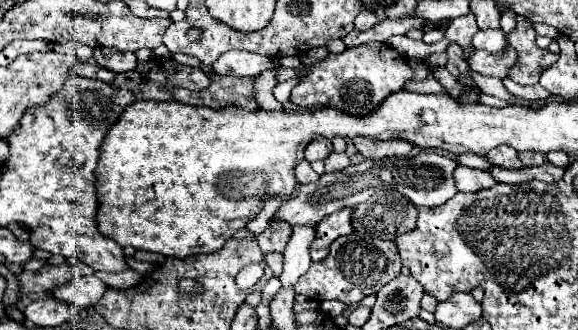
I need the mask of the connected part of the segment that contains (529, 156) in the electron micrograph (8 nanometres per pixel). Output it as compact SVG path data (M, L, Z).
M520 151L518 153L518 159L522 161L522 165L542 165L546 163L546 155L542 153L534 153L534 151Z

